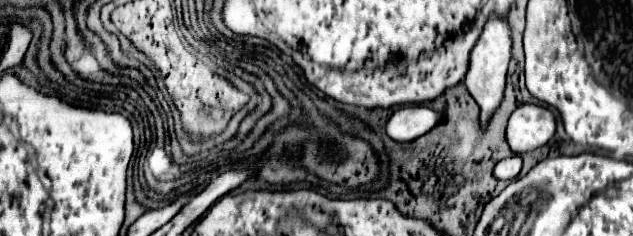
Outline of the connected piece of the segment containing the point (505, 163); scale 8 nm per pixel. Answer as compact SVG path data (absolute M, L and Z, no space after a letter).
M514 155L514 157L498 161L496 167L494 167L494 175L498 179L514 179L514 177L518 177L520 167L522 167L522 157Z

